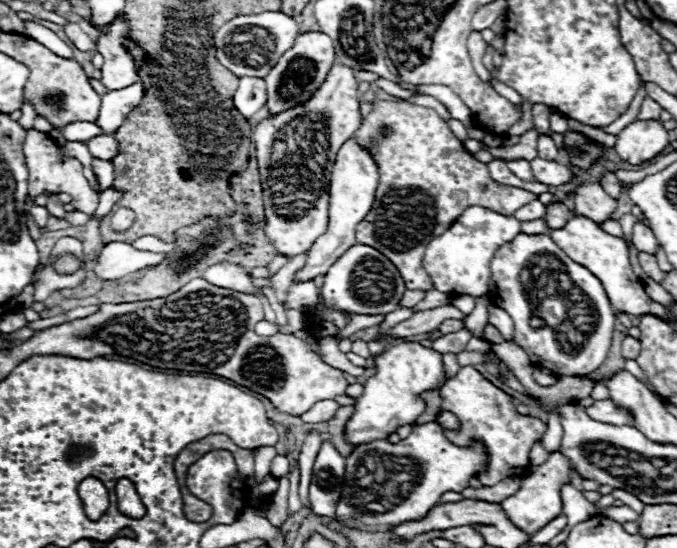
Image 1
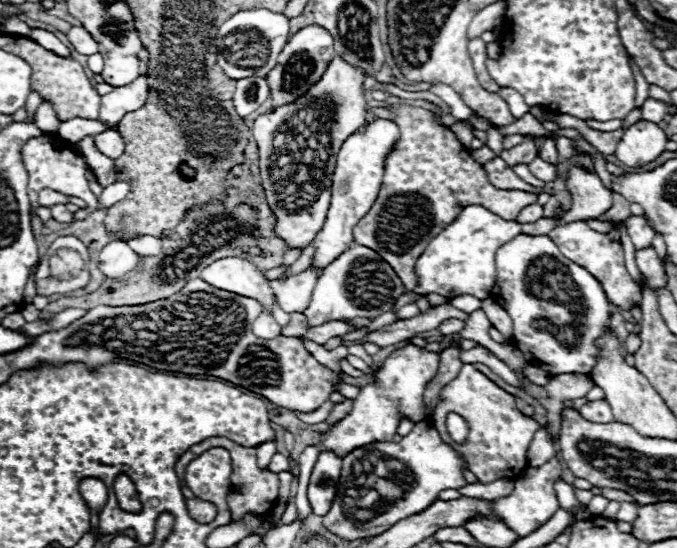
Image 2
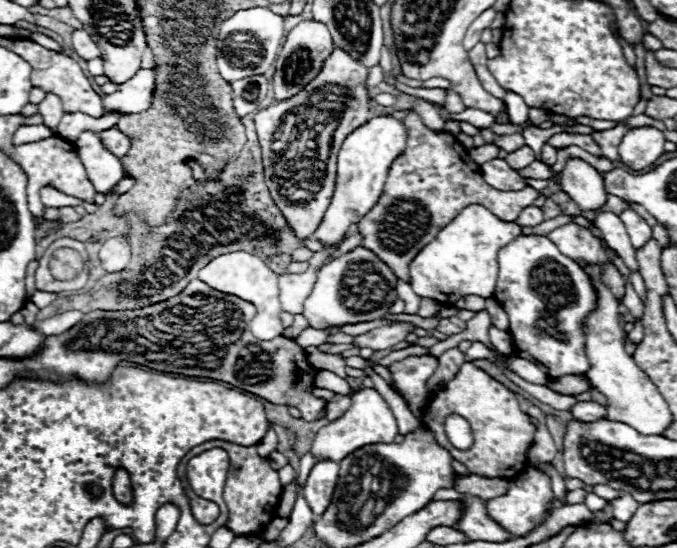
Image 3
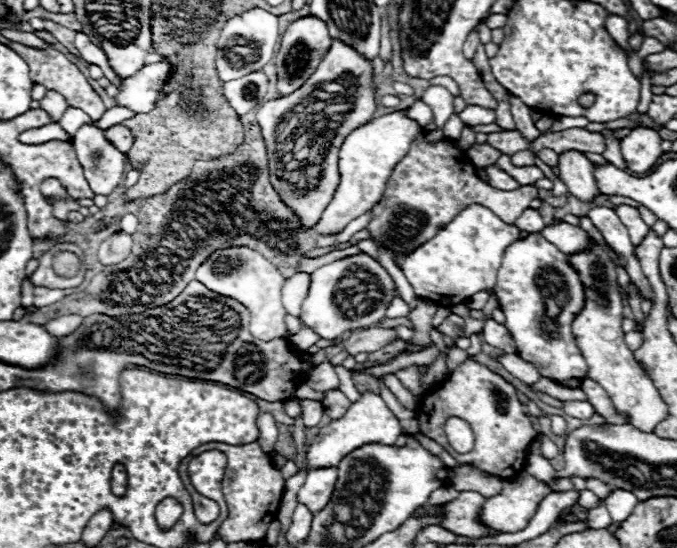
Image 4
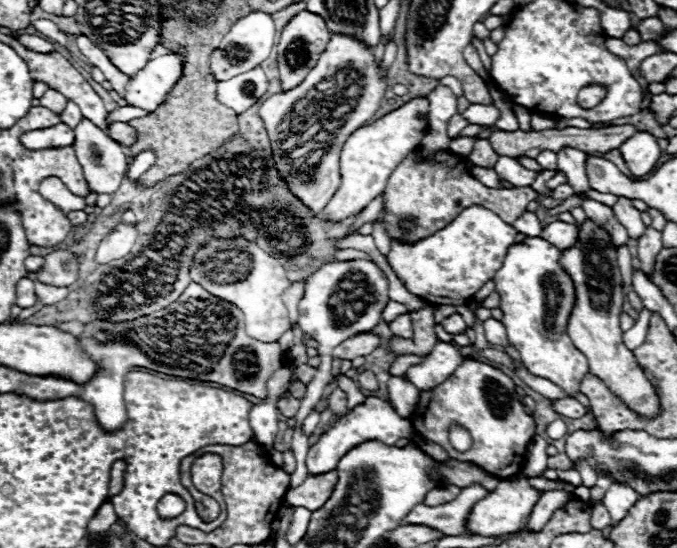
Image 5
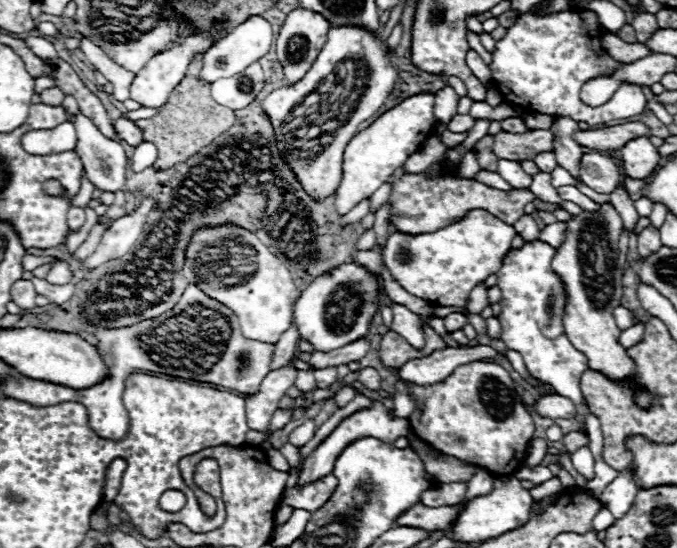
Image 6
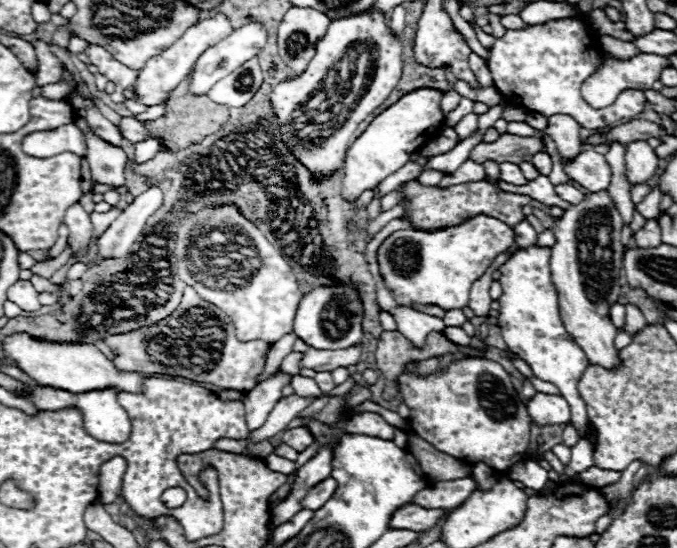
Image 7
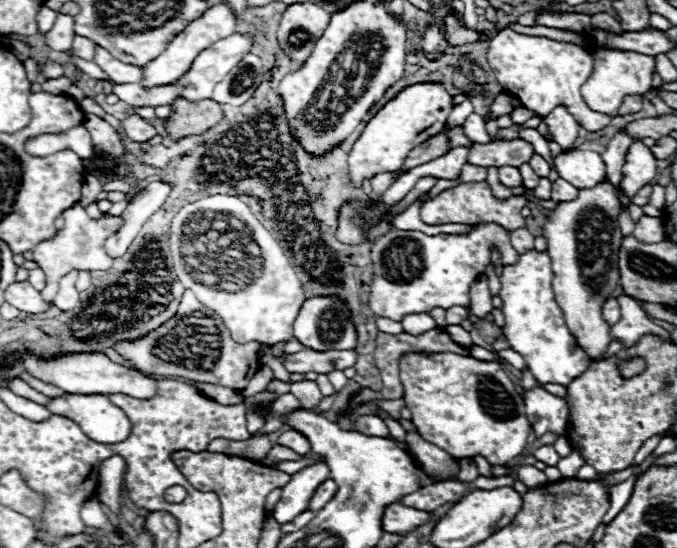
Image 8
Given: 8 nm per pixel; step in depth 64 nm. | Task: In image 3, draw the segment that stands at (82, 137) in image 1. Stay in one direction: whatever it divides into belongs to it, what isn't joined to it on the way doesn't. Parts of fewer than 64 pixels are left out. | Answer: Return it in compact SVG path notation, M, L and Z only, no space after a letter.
M68 112L62 116L60 124L58 124L58 132L64 140L70 140L74 142L74 138L82 132L82 130L94 130L94 132L102 132L106 128L112 128L116 126L116 120L120 118L122 114L104 114L100 118L90 118L86 114L74 114L74 112Z

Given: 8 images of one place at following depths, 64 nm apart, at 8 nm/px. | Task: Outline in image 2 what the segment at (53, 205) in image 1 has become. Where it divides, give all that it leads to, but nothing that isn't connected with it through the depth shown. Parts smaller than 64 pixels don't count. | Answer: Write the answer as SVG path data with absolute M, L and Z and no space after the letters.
M56 204L56 206L52 206L52 218L58 222L72 222L74 214L64 204Z

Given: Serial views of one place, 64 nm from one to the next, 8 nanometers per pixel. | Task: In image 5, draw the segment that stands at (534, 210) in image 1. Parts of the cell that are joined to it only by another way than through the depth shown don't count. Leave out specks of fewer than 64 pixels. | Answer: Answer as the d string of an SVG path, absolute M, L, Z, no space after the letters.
M524 212L516 222L514 222L514 228L518 232L522 232L524 236L528 238L534 238L534 236L540 236L542 232L542 224L538 220L538 216L534 212Z

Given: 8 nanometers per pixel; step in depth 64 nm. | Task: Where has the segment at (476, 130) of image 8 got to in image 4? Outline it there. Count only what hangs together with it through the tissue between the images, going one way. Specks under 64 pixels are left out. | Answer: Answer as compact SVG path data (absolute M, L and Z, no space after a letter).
M454 114L454 116L448 118L448 122L446 122L446 126L444 126L444 134L446 134L450 140L458 140L464 126L466 126L466 124L458 118L458 114Z

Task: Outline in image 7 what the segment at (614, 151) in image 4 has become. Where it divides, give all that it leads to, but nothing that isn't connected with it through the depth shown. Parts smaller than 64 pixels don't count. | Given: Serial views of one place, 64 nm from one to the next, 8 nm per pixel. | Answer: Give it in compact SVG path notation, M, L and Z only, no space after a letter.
M647 183L631 186L631 199L634 202L634 204L638 204L642 200L644 200L644 196L648 195L651 189L652 188Z

